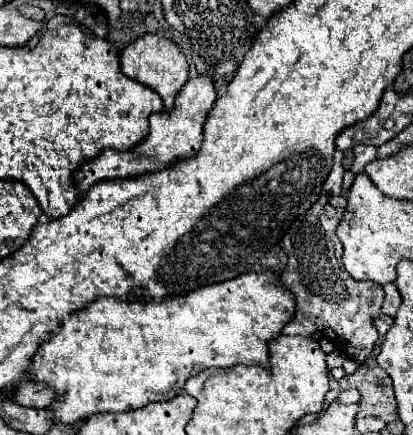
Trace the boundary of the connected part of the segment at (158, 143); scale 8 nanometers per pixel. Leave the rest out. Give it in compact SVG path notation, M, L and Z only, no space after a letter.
M205 74L193 76L189 82L185 82L181 92L177 94L177 102L175 102L173 110L151 114L151 118L149 118L151 132L145 138L145 142L141 142L137 148L133 148L129 152L115 152L115 150L107 148L95 160L85 162L75 172L73 178L75 178L77 188L81 190L81 194L87 192L89 186L93 186L99 180L129 178L129 176L141 176L141 174L147 174L147 172L155 172L155 170L165 170L173 162L193 156L201 148L203 124L205 124L205 118L207 118L209 110L213 108L215 98L217 98L217 90L215 90L213 78L205 76Z

